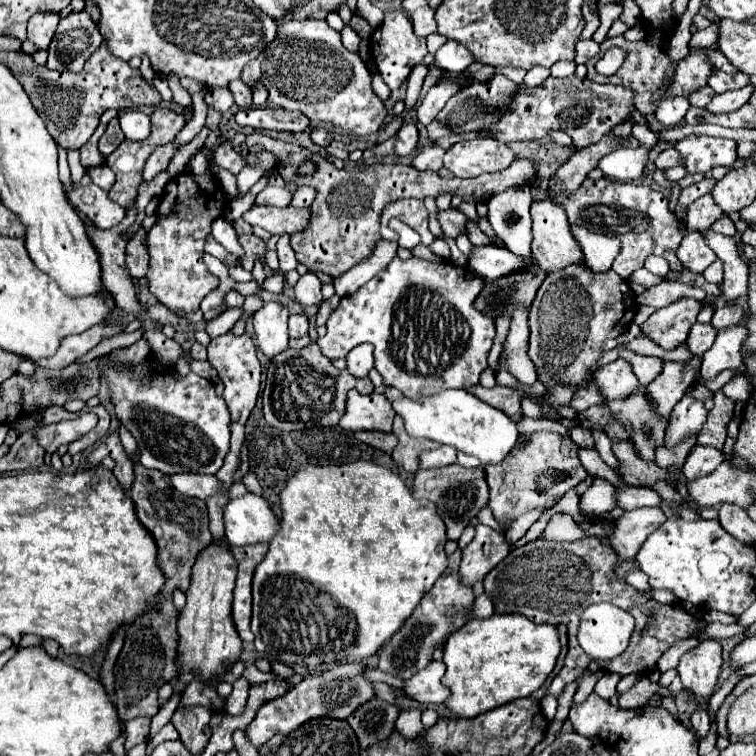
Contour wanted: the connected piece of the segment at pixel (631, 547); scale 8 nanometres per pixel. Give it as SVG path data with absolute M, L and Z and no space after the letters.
M637 508L633 512L625 512L615 522L615 532L611 536L611 546L623 558L635 558L637 550L645 542L653 530L657 530L667 516L661 508Z

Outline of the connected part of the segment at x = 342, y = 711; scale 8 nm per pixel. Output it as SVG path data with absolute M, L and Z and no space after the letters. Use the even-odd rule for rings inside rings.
M343 664L339 668L321 672L317 676L307 676L305 680L301 680L291 692L265 702L253 722L247 726L245 736L247 740L259 748L261 744L265 744L269 738L273 738L279 730L283 734L289 734L291 730L295 730L299 724L303 724L305 720L317 718L317 716L331 716L331 718L347 718L357 706L361 706L363 702L367 702L369 698L373 698L373 686L371 682L367 682L361 672L365 668L361 664Z

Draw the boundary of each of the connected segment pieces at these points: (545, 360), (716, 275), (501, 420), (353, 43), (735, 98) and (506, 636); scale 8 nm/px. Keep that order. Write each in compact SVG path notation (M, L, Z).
M585 266L553 270L541 284L529 310L529 358L547 392L539 402L543 418L559 422L559 406L571 406L575 394L591 380L591 368L603 356L603 342L621 336L633 322L639 304L627 282L613 270L595 274Z
M715 260L705 272L703 272L705 280L707 282L713 282L713 284L719 284L723 280L723 266L721 266L721 260Z
M443 390L429 398L403 398L391 404L393 410L405 420L405 430L409 432L409 436L449 444L469 456L479 458L481 464L503 462L519 440L519 430L507 414L481 402L479 398L473 398L473 394L469 394L467 390Z
M345 26L345 28L341 30L341 38L343 38L343 44L345 44L349 50L357 52L361 38L359 38L359 34L357 34L357 32L355 32L351 26Z
M749 84L745 88L739 88L739 90L731 90L731 92L723 92L723 94L717 94L711 102L709 102L709 110L713 114L723 114L723 112L733 112L733 110L739 110L745 102L749 102L749 94L753 94L755 86Z
M493 614L485 620L469 620L461 630L453 632L445 644L443 662L447 666L447 672L443 676L443 684L451 688L451 698L445 704L457 716L473 718L501 704L531 696L535 690L543 686L547 676L553 672L559 652L559 630L553 624L535 624L523 614Z

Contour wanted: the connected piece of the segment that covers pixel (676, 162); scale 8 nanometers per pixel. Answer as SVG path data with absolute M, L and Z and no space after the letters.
M671 146L671 148L665 148L657 160L655 160L657 168L661 170L667 170L667 168L673 168L673 166L685 166L685 162L681 162L681 154L677 154L677 150Z

